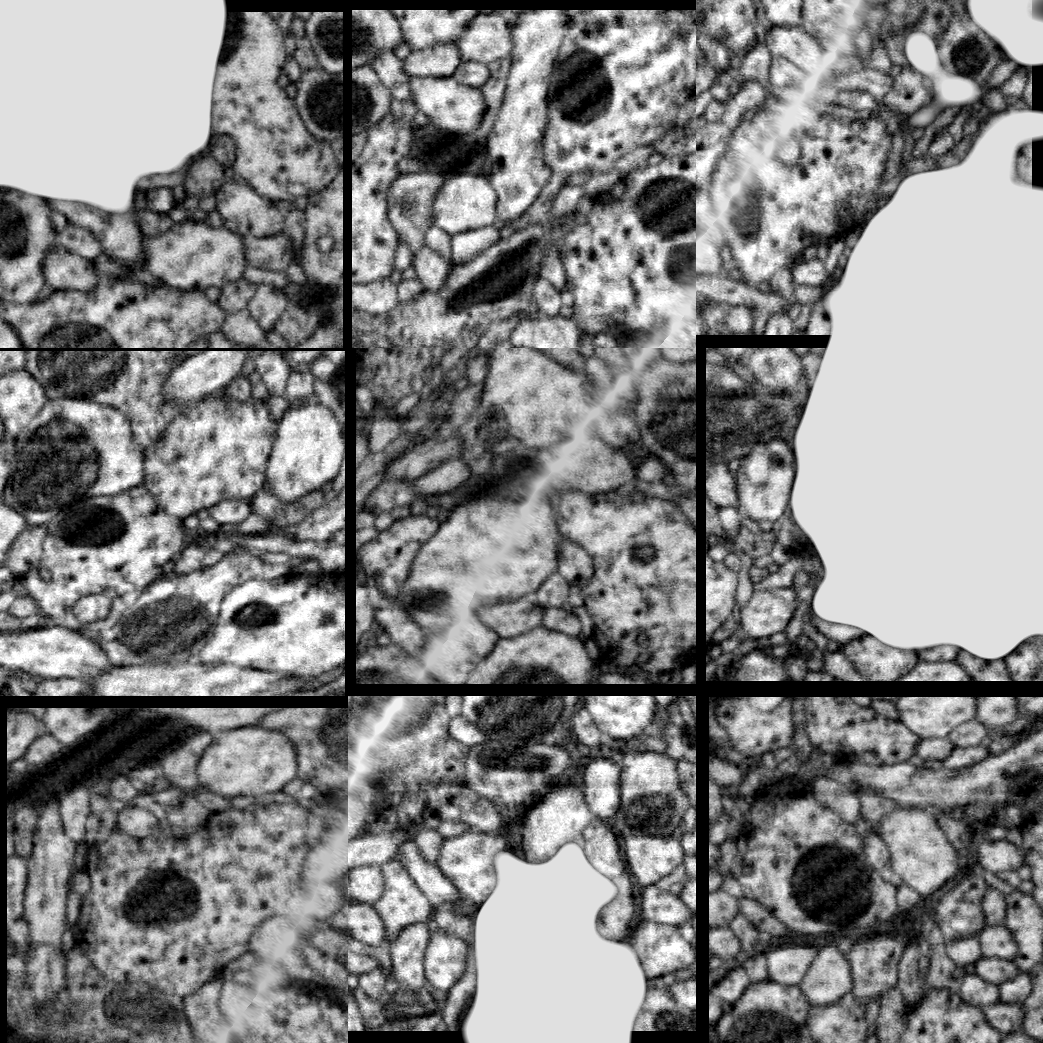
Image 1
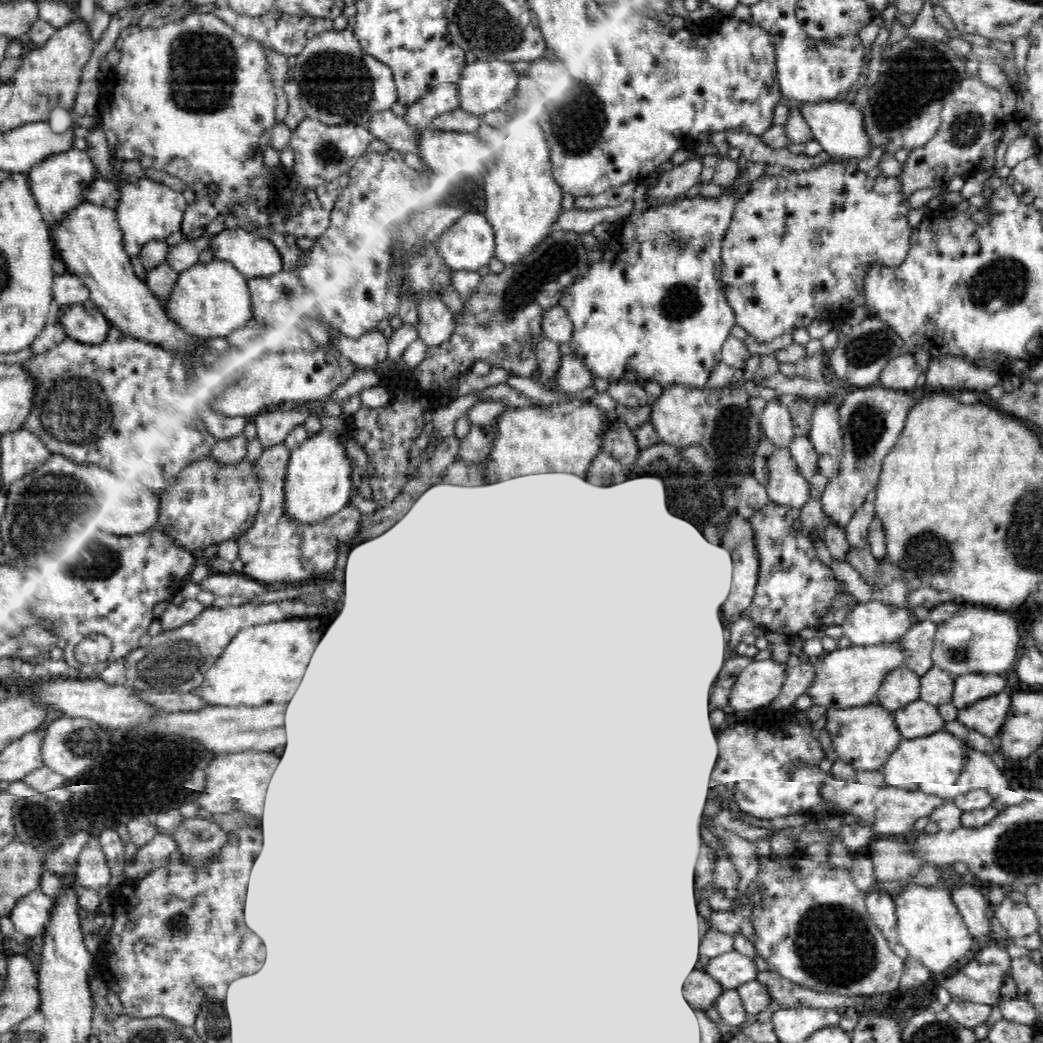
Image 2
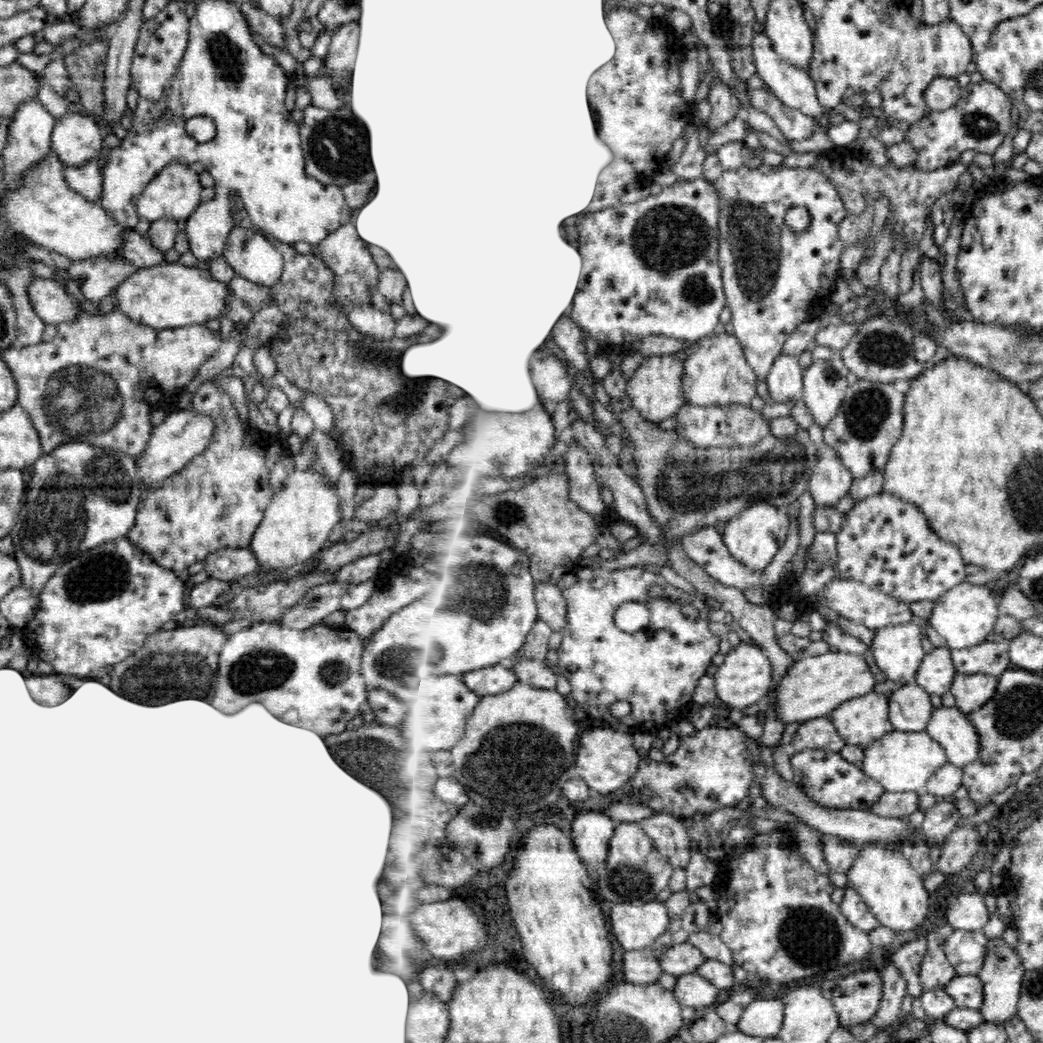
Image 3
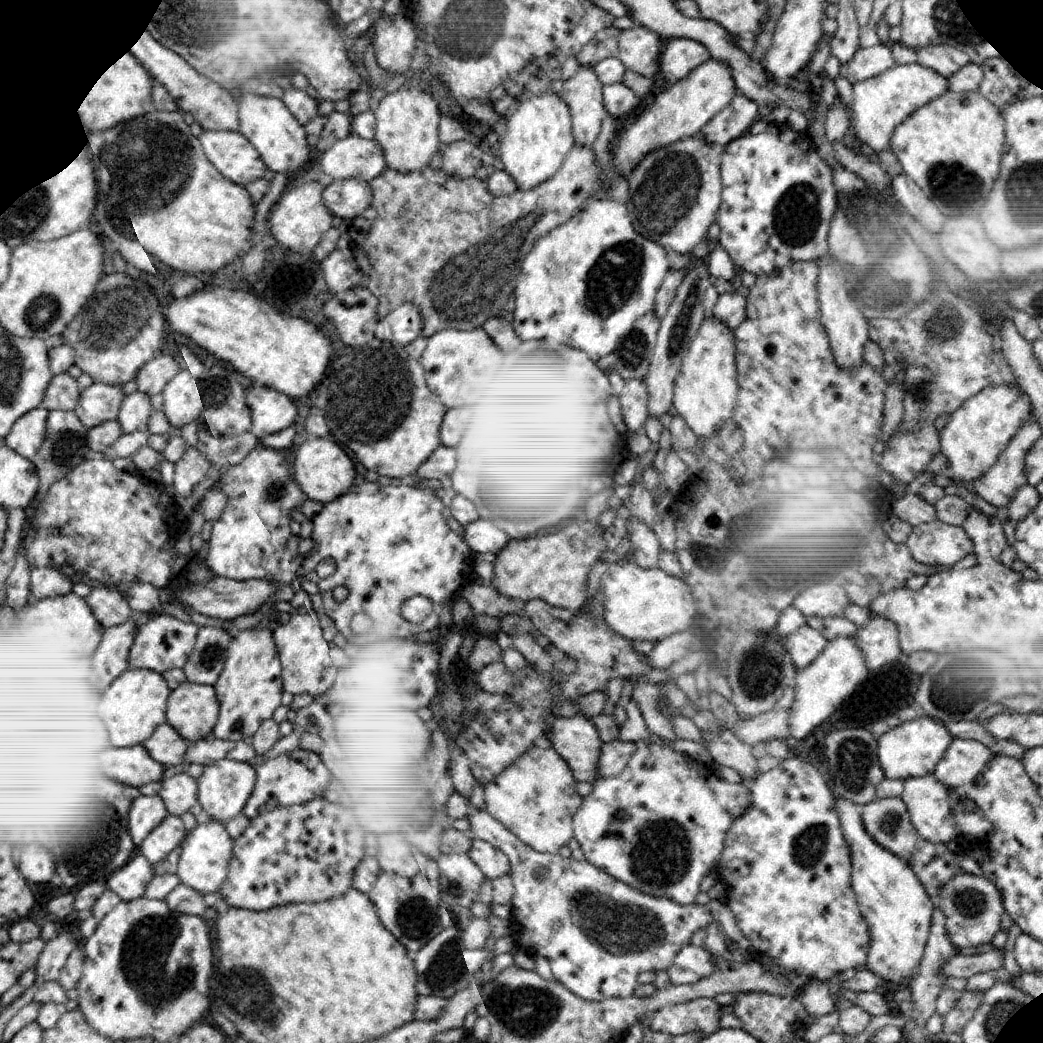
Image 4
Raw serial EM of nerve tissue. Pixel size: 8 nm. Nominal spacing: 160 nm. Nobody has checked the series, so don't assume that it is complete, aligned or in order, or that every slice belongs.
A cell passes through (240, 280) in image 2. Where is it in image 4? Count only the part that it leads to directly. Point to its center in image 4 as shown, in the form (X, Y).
(979, 429)

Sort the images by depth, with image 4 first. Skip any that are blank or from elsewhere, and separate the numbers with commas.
4, 3, 1, 2

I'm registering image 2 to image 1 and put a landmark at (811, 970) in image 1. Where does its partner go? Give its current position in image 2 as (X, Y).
(812, 1028)

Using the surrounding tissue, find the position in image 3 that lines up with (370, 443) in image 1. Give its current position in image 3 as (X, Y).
(366, 513)

